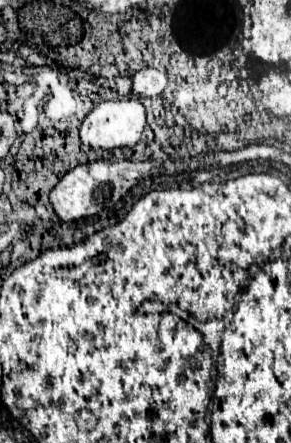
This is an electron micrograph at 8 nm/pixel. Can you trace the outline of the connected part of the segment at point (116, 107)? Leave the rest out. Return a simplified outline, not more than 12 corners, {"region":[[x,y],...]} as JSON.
{"region":[[138,97],[96,105],[80,127],[92,149],[134,147],[146,127]]}

